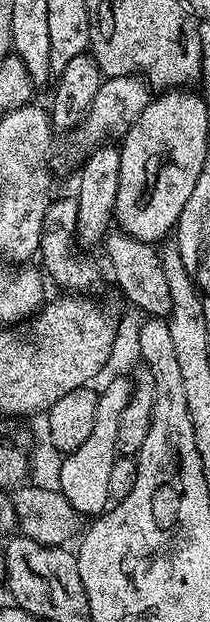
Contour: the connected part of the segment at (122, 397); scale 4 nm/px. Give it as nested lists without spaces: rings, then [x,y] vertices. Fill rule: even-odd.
[[[114,379],[106,388],[101,388],[96,405],[96,421],[88,441],[84,441],[80,449],[69,452],[63,458],[66,460],[58,467],[57,490],[61,491],[68,505],[72,505],[72,509],[76,509],[83,517],[97,517],[111,506],[108,481],[111,480],[112,467],[118,449],[120,417],[128,405],[131,394],[131,380]]]

